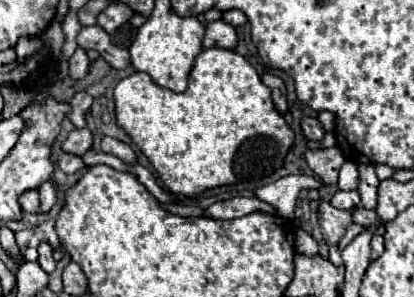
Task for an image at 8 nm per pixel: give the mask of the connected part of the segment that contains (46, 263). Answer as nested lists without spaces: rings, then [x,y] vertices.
[[[49,244],[39,246],[39,264],[47,274],[51,274],[56,269],[56,262],[53,260]]]

